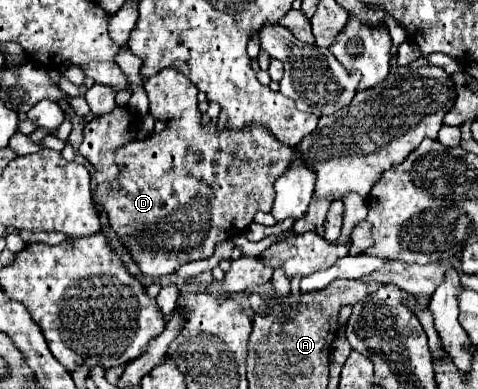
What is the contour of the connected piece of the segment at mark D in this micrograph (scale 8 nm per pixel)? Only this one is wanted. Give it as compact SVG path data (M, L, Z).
M172 67L146 79L144 89L150 99L150 113L158 117L158 121L164 121L166 129L116 149L116 165L120 167L120 175L111 183L97 186L94 209L98 213L103 211L108 214L110 227L128 247L142 273L158 279L174 273L178 267L190 261L208 259L214 253L216 243L228 239L230 233L232 237L240 235L250 221L254 221L258 209L268 213L274 203L272 185L290 165L292 147L278 143L278 139L274 139L274 135L260 125L250 125L244 129L226 127L222 131L218 131L218 127L212 123L202 125L194 83Z

